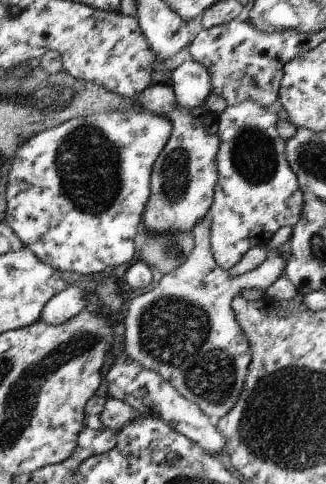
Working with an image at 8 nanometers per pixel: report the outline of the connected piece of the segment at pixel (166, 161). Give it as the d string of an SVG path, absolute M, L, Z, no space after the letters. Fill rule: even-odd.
M152 83L135 96L141 112L163 114L173 124L168 144L160 152L152 170L151 192L144 212L144 232L191 232L199 220L209 214L212 207L219 170L217 155L220 137L217 134L218 114L202 103L193 108L177 108L175 92L171 85Z

